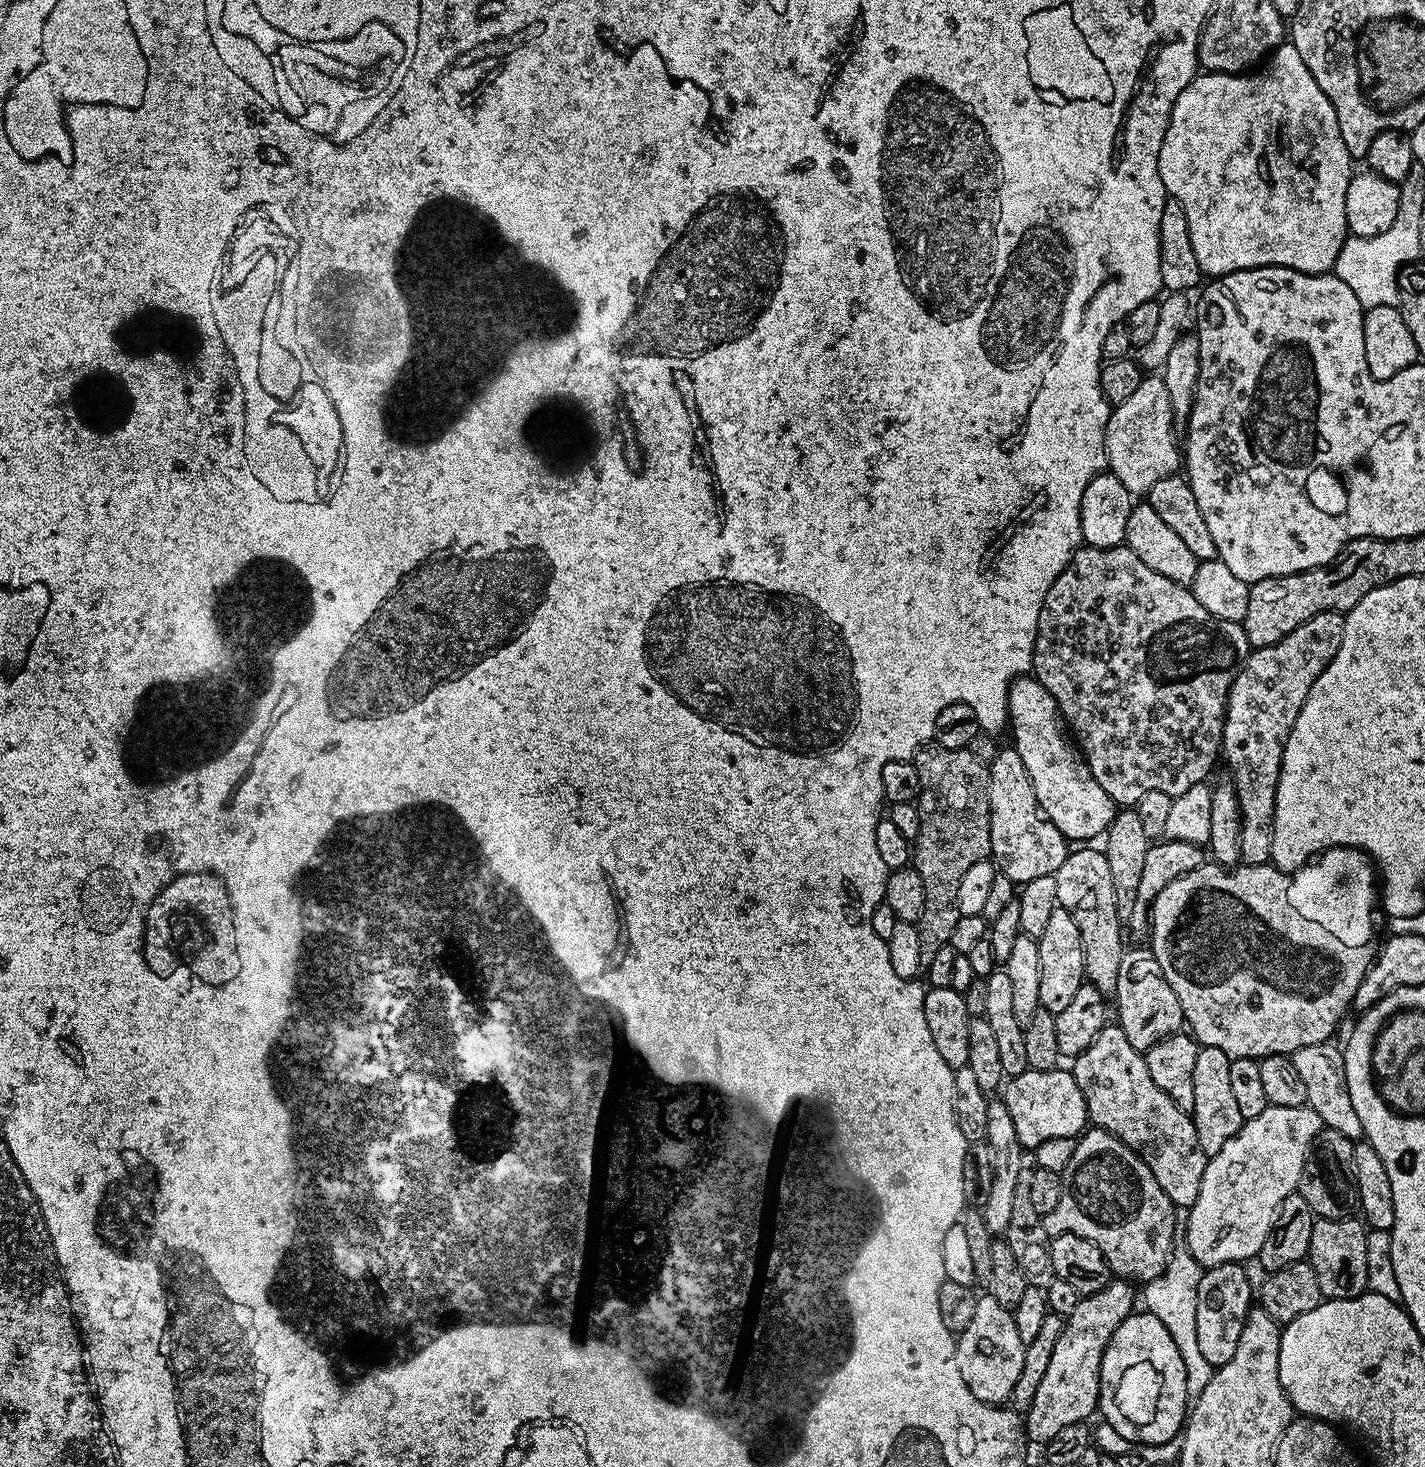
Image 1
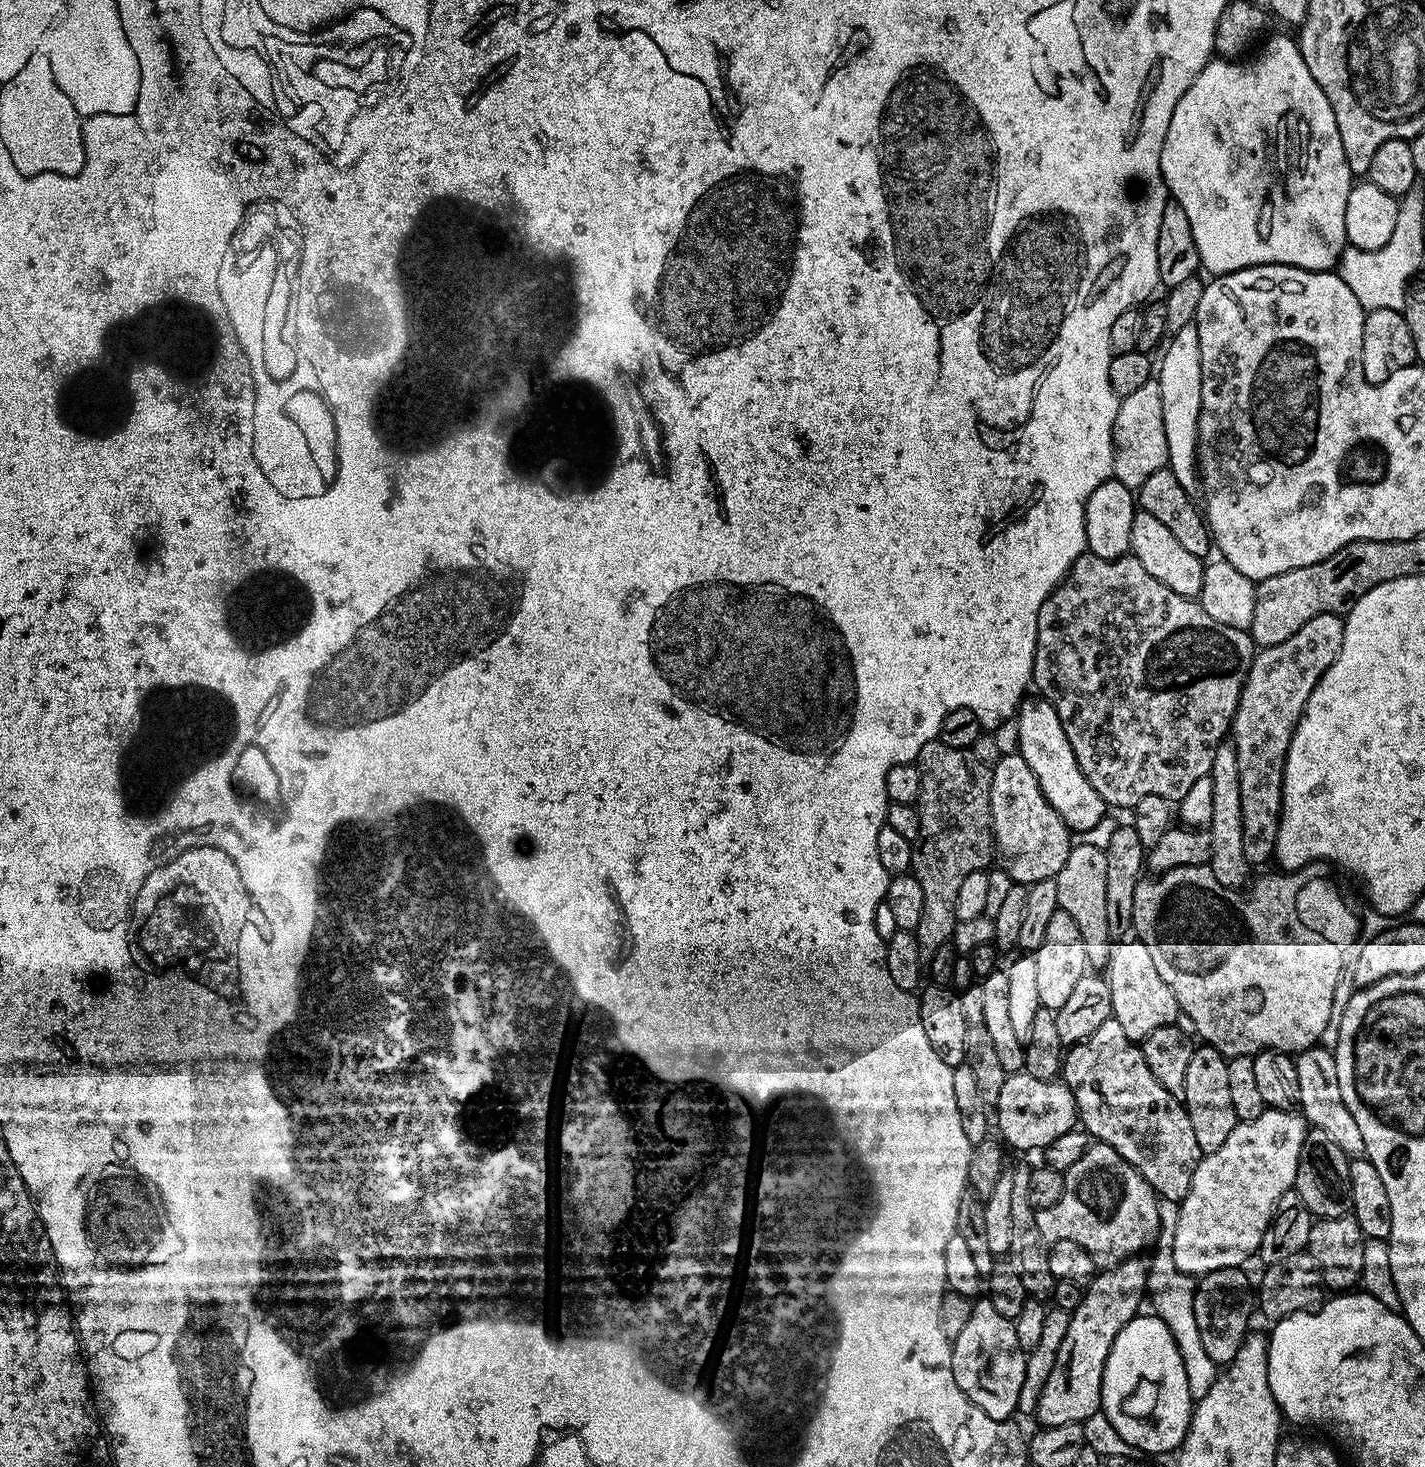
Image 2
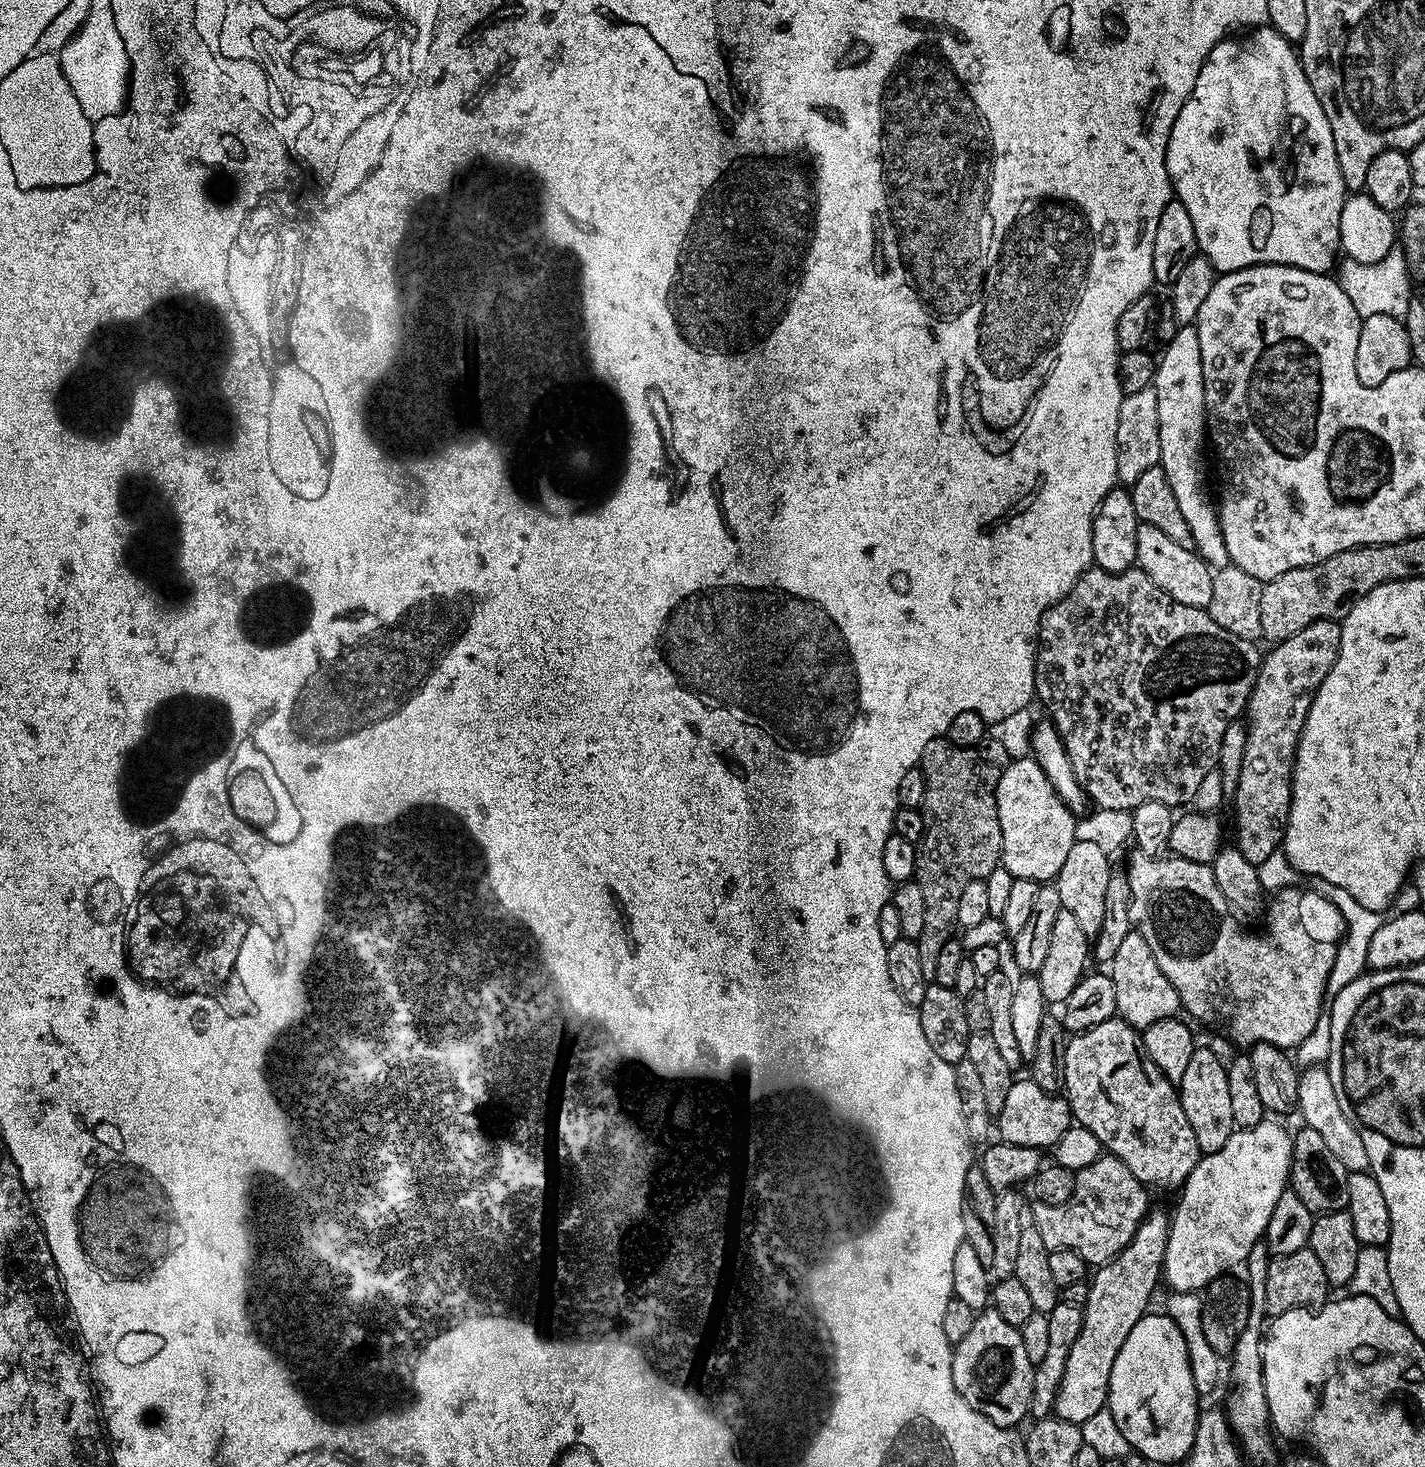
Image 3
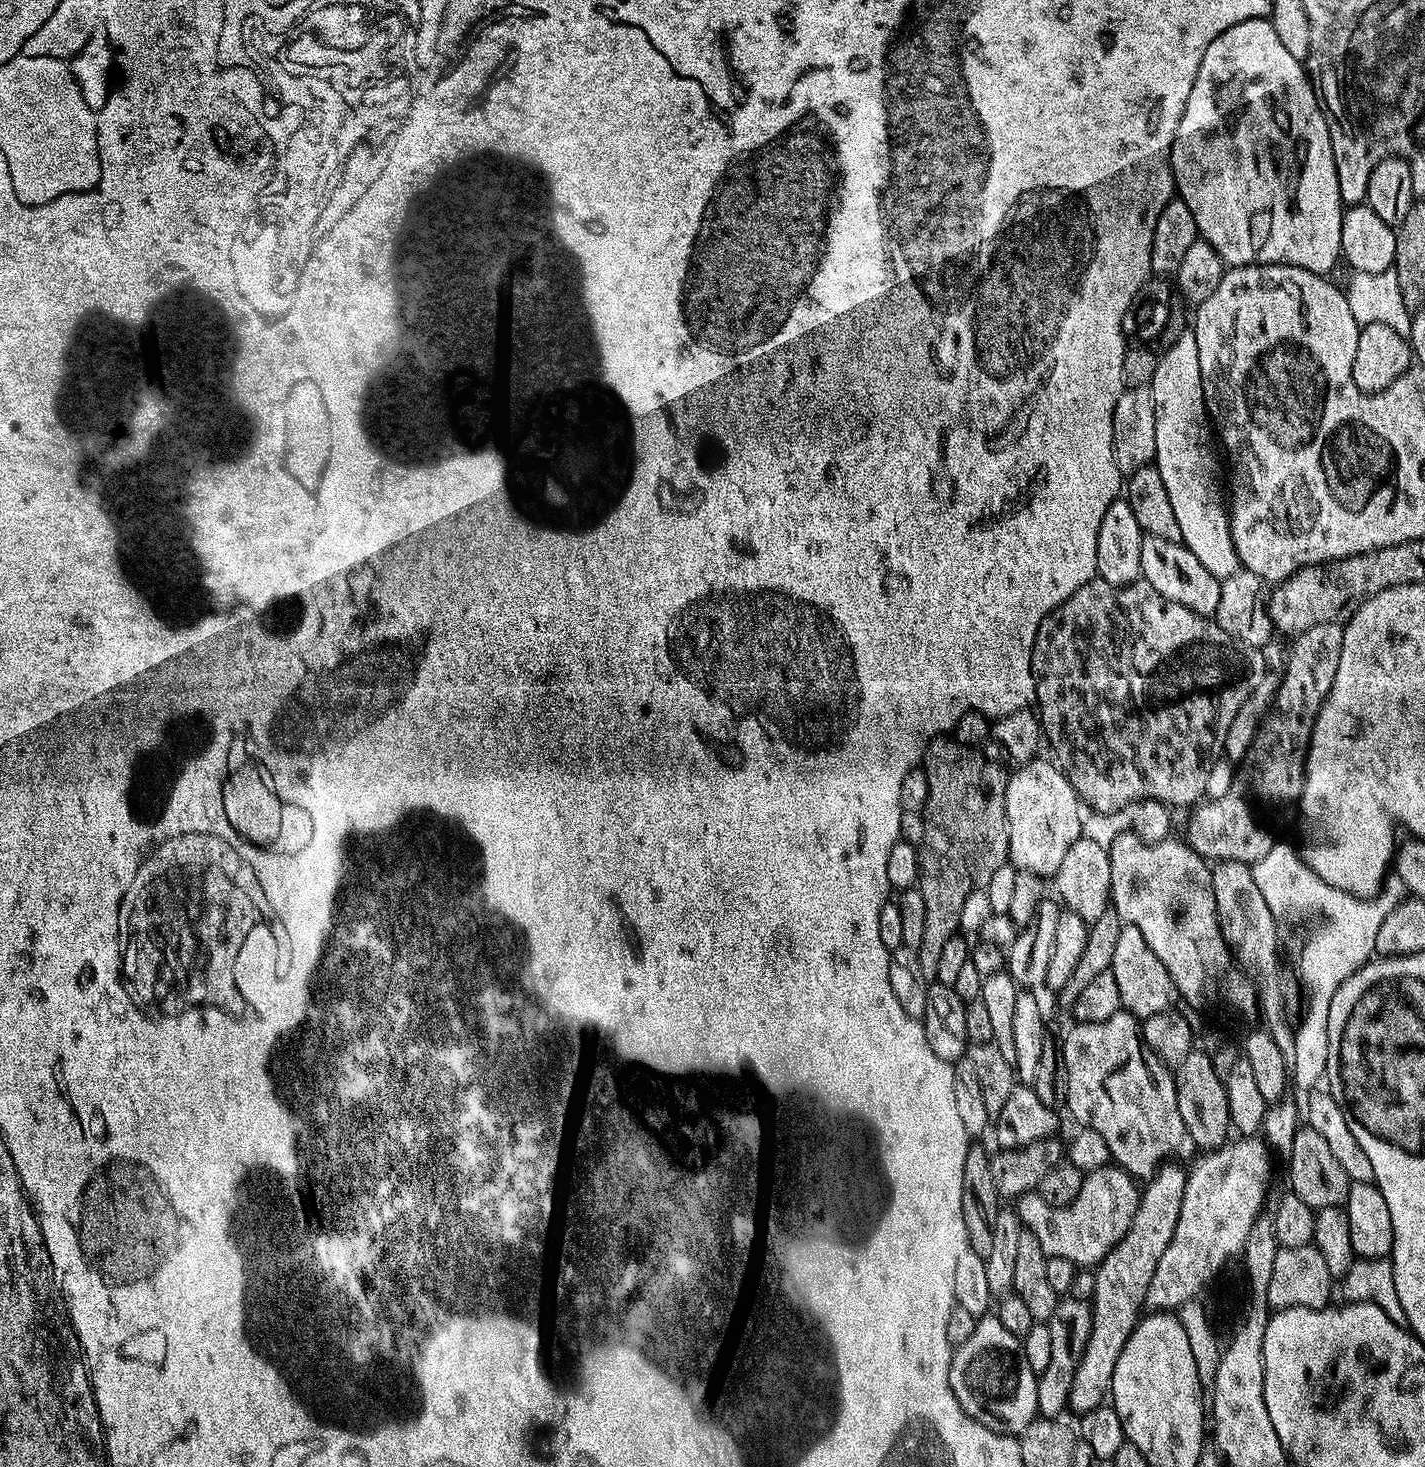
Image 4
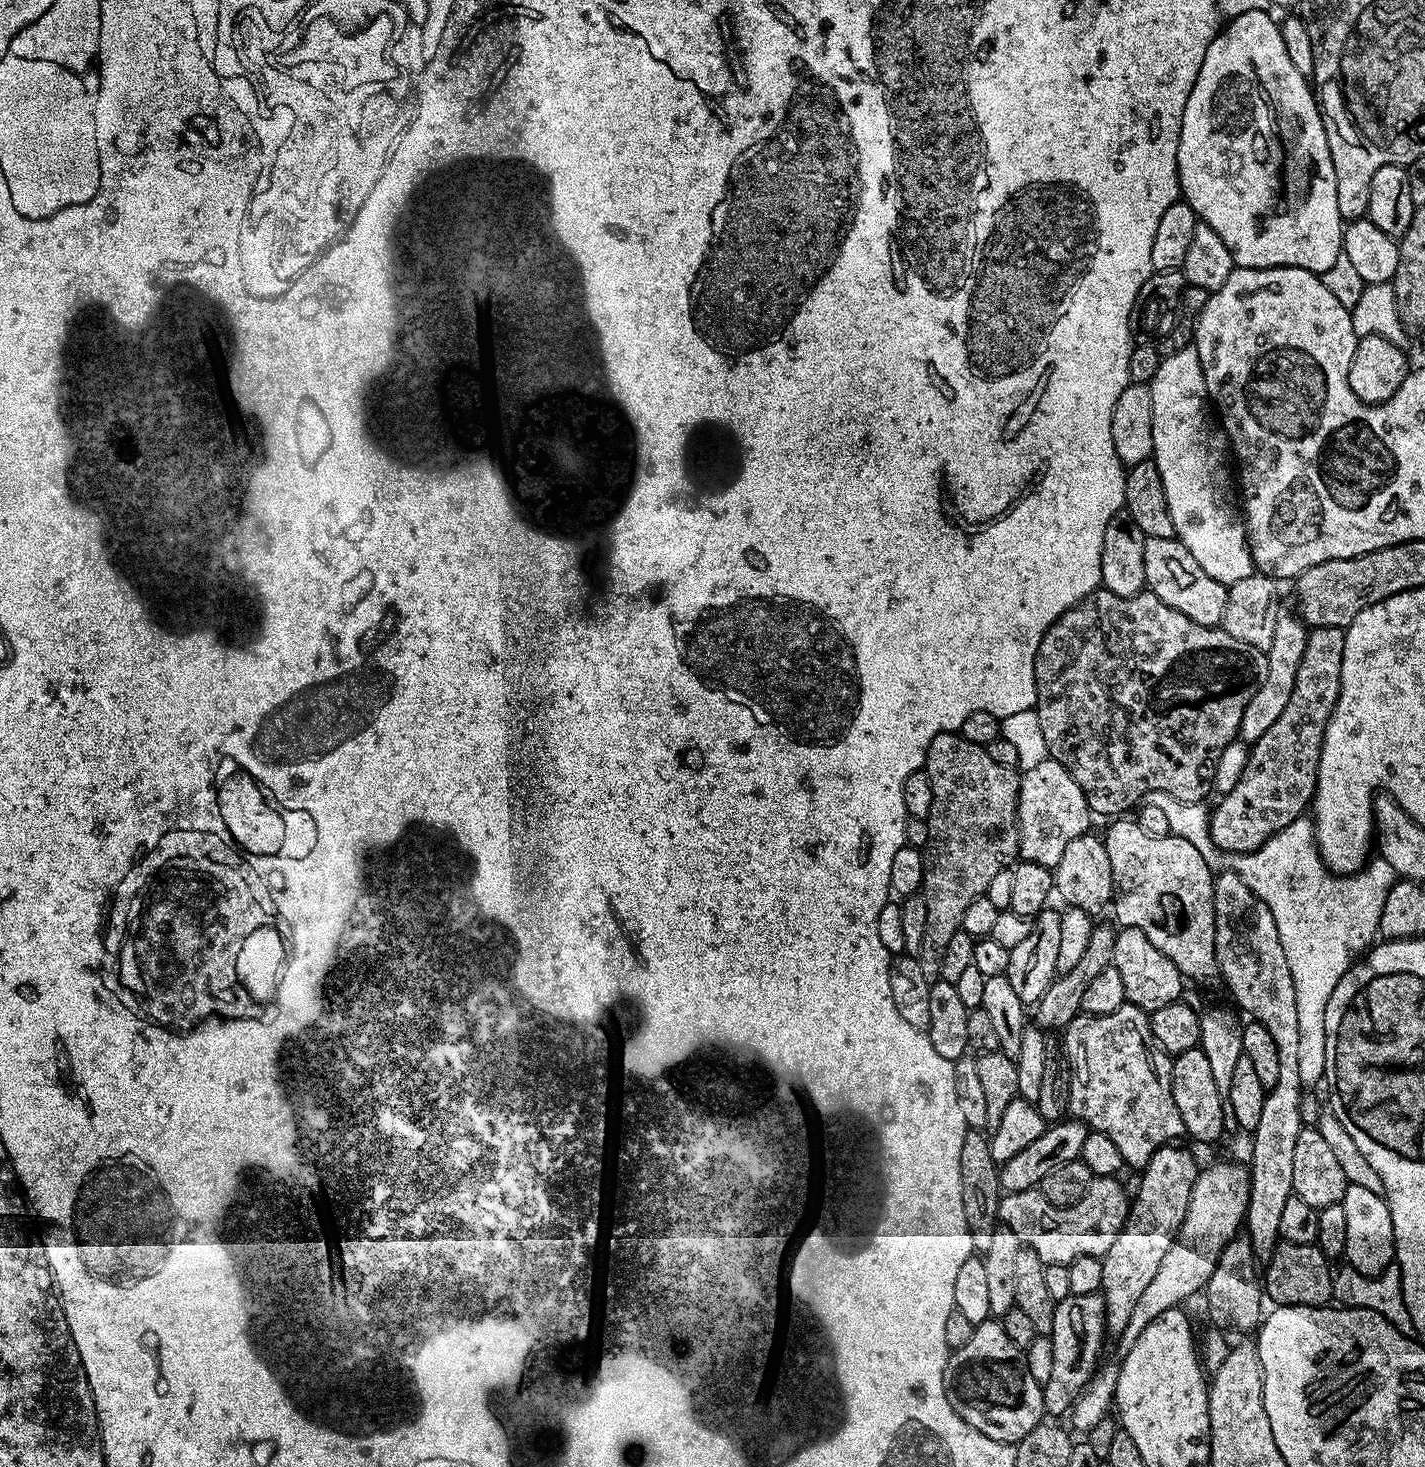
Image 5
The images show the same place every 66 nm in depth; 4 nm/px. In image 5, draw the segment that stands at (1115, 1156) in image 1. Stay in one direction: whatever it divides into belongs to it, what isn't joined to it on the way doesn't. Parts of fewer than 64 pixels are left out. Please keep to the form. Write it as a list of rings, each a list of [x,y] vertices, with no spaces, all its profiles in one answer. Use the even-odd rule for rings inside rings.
[[[1098,1176],[1092,1179],[1086,1194],[1074,1206],[1059,1208],[1053,1204],[1044,1203],[1039,1191],[1031,1188],[1025,1192],[1009,1192],[1001,1195],[999,1223],[1008,1227],[1020,1239],[1023,1247],[1034,1250],[1044,1264],[1069,1264],[1074,1258],[1083,1256],[1098,1256],[1103,1258],[1106,1250],[1114,1246],[1114,1238],[1124,1229],[1128,1222],[1130,1196],[1124,1191],[1124,1185],[1117,1177]]]

